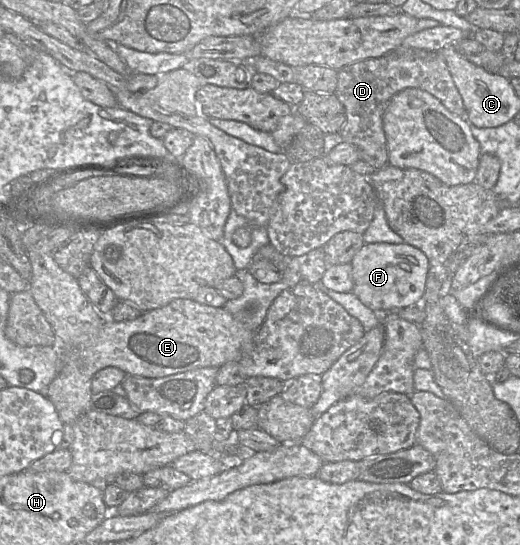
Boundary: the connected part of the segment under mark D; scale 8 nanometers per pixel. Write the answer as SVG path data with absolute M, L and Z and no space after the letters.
M433 52L427 57L405 57L390 53L347 65L338 71L334 94L345 109L345 123L338 133L343 142L356 147L359 160L372 166L375 171L388 164L383 114L391 98L407 88L428 92L452 114L465 116L463 100L440 52Z

